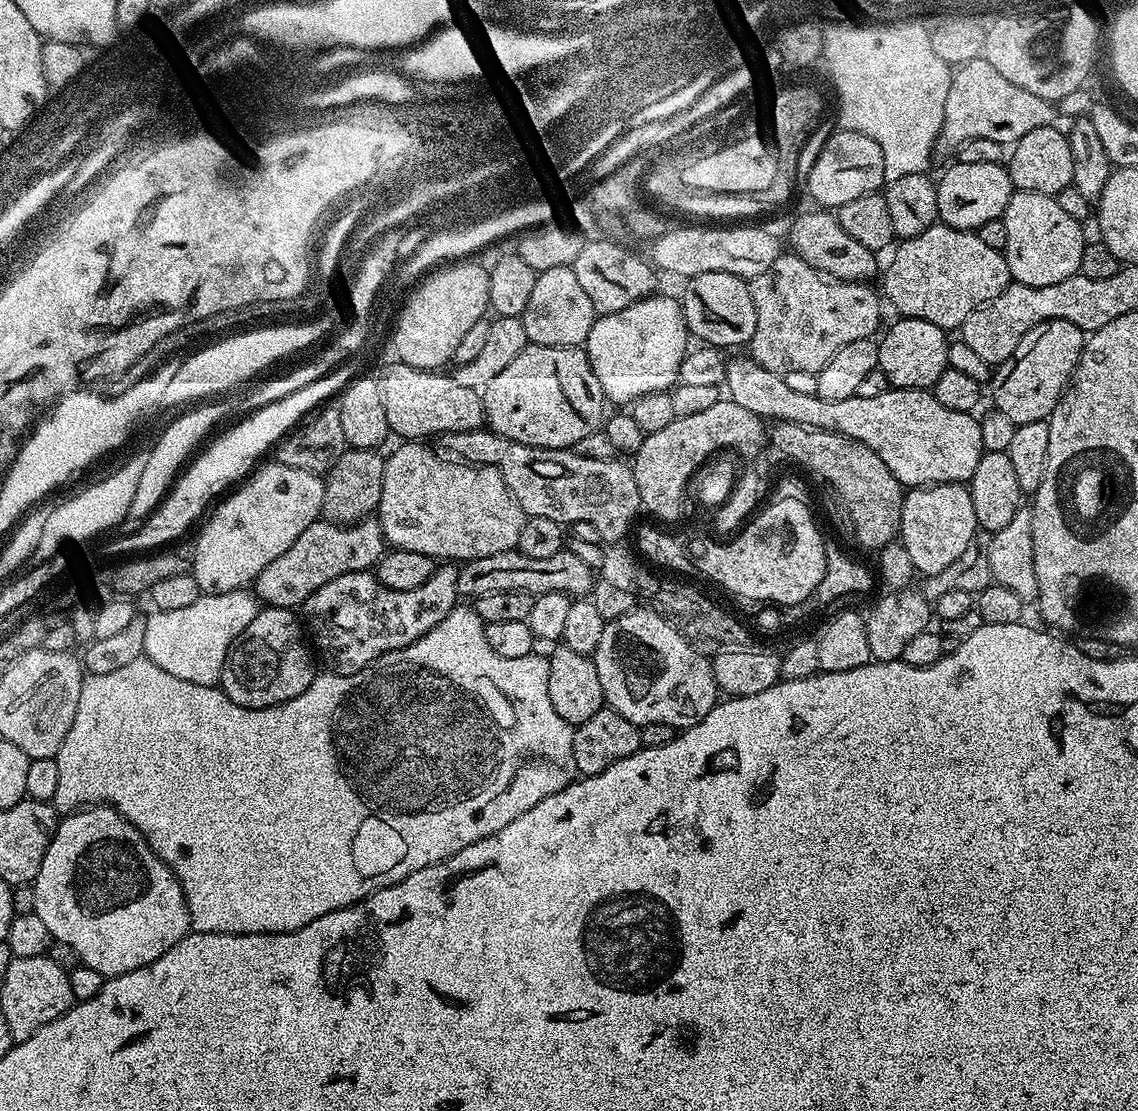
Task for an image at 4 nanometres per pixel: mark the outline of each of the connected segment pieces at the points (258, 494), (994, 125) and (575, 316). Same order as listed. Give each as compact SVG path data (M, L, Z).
M275 462L263 464L239 487L229 491L203 521L204 529L192 548L192 560L190 556L190 574L198 582L203 595L221 596L227 592L247 589L258 578L258 574L262 574L262 570L266 570L266 566L270 566L270 562L278 558L278 554L286 554L286 550L290 550L290 546L298 538L298 534L306 530L306 526L321 519L324 511L324 481L321 477Z
M977 58L953 71L939 143L955 150L968 140L990 138L993 142L1011 146L1030 134L1030 130L1049 127L1056 116L1052 108L1055 108L1053 101L1038 98L1038 94L1030 94L1030 90L1022 90L1022 86L1014 86L1014 82L1002 78L990 62Z
M554 266L554 270L546 270L537 275L534 282L534 290L530 294L530 302L526 302L526 310L523 314L526 326L526 338L529 344L538 346L554 346L555 348L578 348L587 345L588 335L597 318L594 310L594 302L582 291L582 285L570 266Z

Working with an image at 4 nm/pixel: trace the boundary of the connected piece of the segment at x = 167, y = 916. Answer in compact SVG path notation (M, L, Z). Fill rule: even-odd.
M85 806L77 811L69 812L57 823L56 833L52 836L50 846L46 850L46 858L42 858L42 870L38 870L38 878L34 882L36 889L36 916L42 918L42 923L46 925L46 930L50 930L53 941L70 946L78 954L81 965L86 968L98 970L106 978L121 976L130 970L138 970L166 954L170 946L174 946L183 936L187 936L190 931L190 921L188 919L188 907L182 886L178 878L158 858L158 854L146 842L142 833L134 827L115 808L107 806Z

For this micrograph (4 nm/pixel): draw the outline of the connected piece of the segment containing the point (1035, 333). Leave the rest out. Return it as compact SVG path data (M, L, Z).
M1047 320L1034 326L1020 339L1014 354L995 365L990 376L991 407L1015 424L1047 420L1072 379L1085 339L1086 334L1074 322Z

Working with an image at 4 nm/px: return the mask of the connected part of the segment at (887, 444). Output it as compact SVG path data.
M751 355L731 357L730 362L724 365L724 384L727 395L742 406L742 410L750 410L762 414L768 422L796 421L807 428L821 428L838 434L846 434L862 446L870 446L882 462L886 462L890 474L898 478L902 486L909 489L922 488L930 484L964 484L971 480L978 462L984 456L982 446L982 430L980 420L971 412L962 410L949 410L938 402L938 398L932 396L931 391L922 388L894 388L889 387L886 394L878 394L875 398L842 398L838 402L830 402L826 398L815 396L803 396L803 394L790 390L782 379L781 373L767 372L766 366L762 366Z

